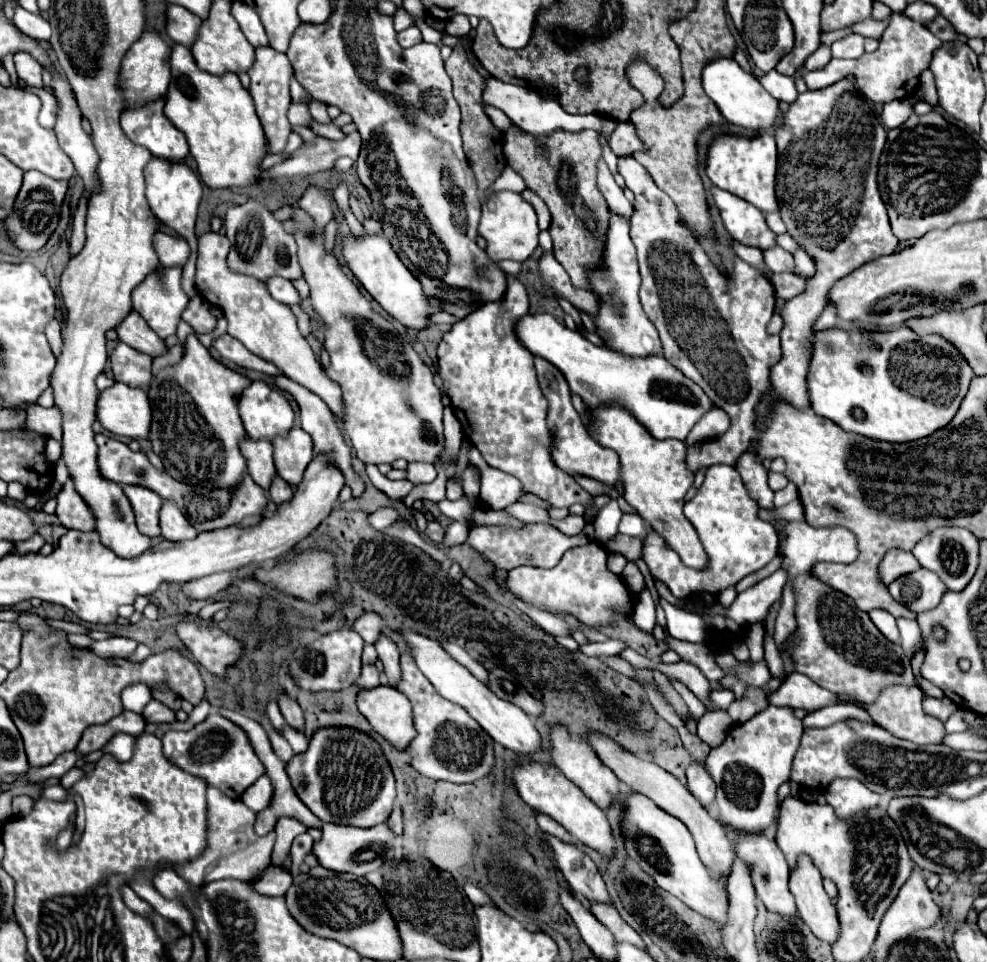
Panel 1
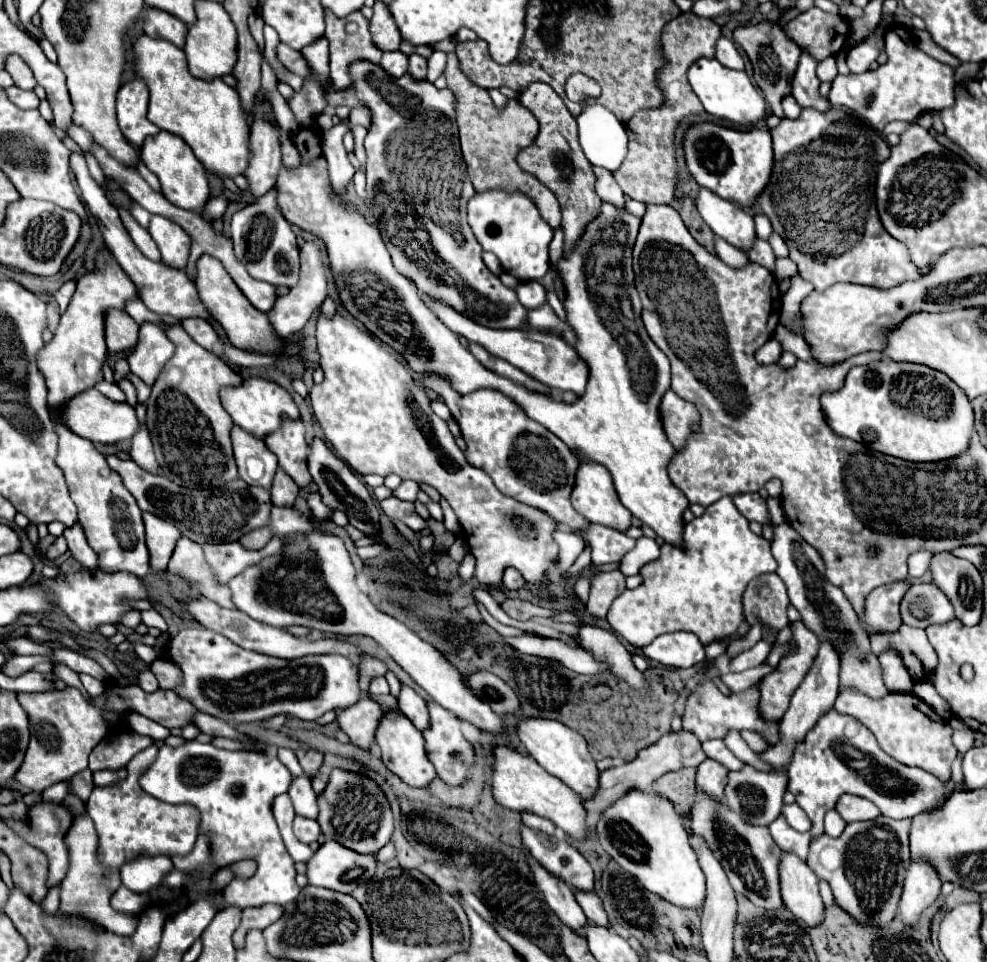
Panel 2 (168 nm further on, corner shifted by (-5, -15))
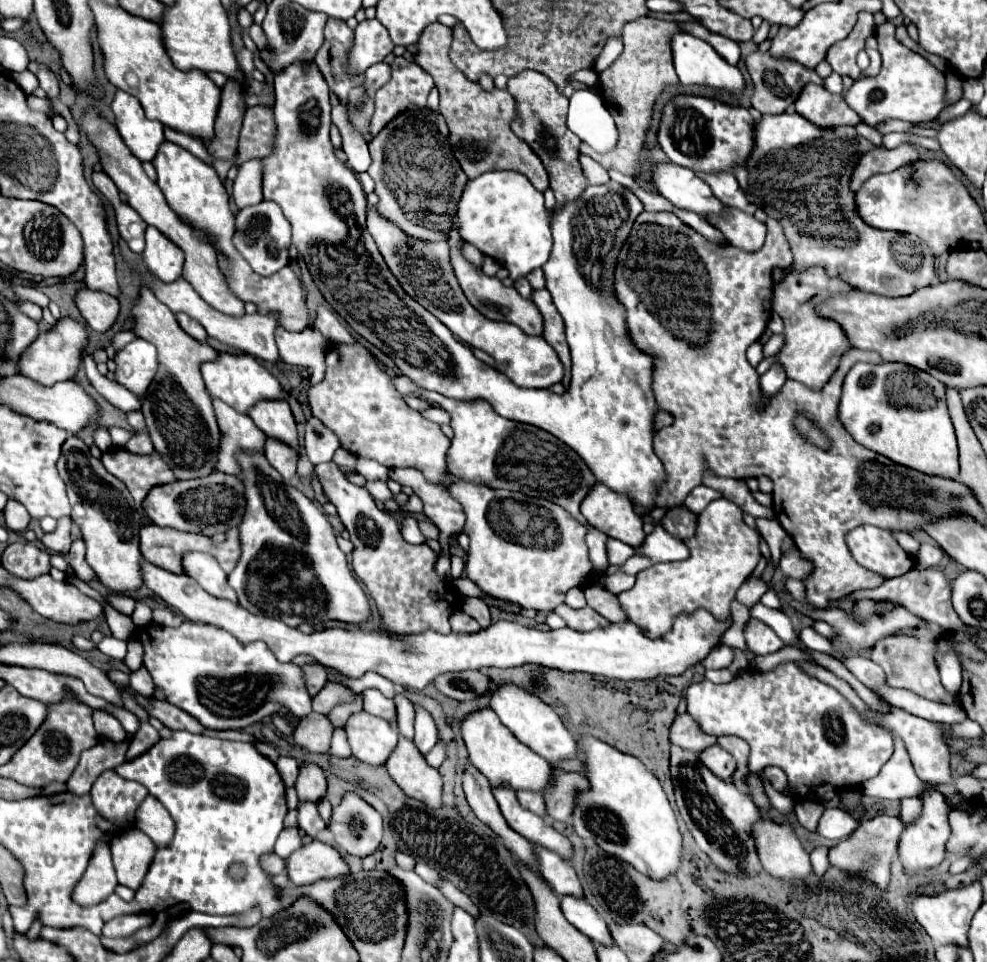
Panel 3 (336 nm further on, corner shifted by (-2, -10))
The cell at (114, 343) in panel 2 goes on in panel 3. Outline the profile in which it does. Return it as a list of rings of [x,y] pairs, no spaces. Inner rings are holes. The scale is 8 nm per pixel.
[[[89,288],[77,294],[77,308],[81,310],[85,322],[99,334],[107,332],[119,316],[119,300],[115,296],[93,292]]]

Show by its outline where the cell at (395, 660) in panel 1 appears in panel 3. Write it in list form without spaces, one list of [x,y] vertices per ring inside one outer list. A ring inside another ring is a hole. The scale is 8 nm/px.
[[[415,706],[415,742],[421,754],[427,754],[437,742],[437,728],[433,716],[423,706]]]

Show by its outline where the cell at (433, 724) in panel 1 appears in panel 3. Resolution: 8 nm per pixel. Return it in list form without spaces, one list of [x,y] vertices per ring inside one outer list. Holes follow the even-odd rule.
[[[439,736],[439,740],[437,740],[437,744],[433,746],[433,750],[425,756],[425,760],[429,762],[429,766],[433,766],[433,768],[439,768],[441,764],[443,764],[443,760],[447,758],[447,744],[443,742],[443,738]]]

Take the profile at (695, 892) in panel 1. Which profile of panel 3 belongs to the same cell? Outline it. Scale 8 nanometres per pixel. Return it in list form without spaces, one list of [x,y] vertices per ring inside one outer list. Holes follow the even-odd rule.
[[[581,738],[579,748],[587,754],[585,774],[591,782],[591,790],[577,798],[573,812],[575,832],[653,880],[665,880],[677,874],[683,858],[683,836],[659,780],[637,758],[601,740]]]

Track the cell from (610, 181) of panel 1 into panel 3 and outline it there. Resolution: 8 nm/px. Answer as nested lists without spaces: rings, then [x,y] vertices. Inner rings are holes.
[[[581,154],[581,156],[579,156],[579,162],[581,162],[583,174],[585,174],[585,178],[587,178],[589,184],[597,184],[597,186],[601,186],[601,184],[607,184],[607,182],[611,180],[609,174],[607,174],[607,170],[605,170],[599,162],[595,162],[591,156]]]

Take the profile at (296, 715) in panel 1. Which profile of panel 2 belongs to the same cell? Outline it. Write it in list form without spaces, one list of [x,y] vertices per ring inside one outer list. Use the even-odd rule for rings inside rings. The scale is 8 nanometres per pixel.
[[[298,749],[296,757],[298,757],[298,763],[302,765],[306,777],[312,779],[312,777],[318,775],[318,771],[322,767],[322,761],[324,761],[324,757],[318,751],[314,751],[314,749]]]

